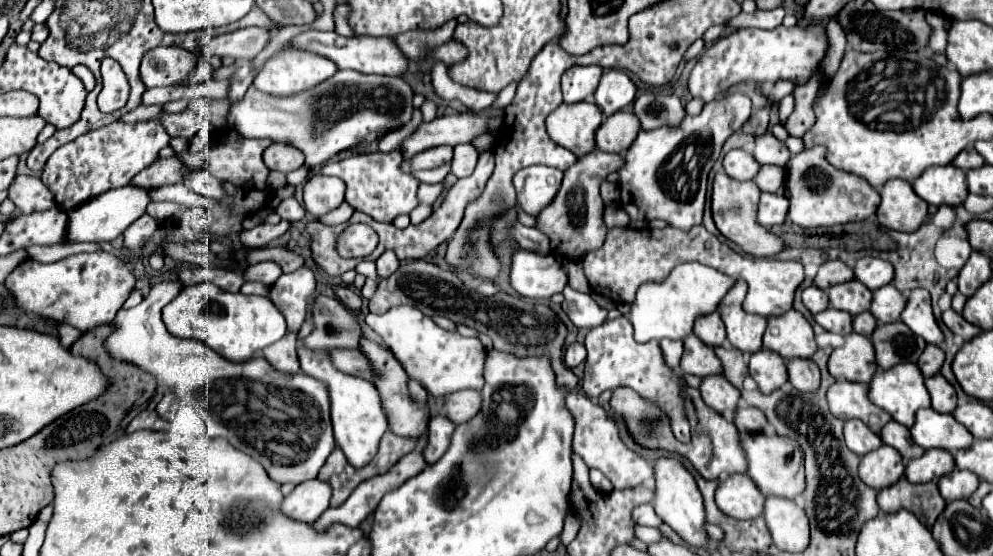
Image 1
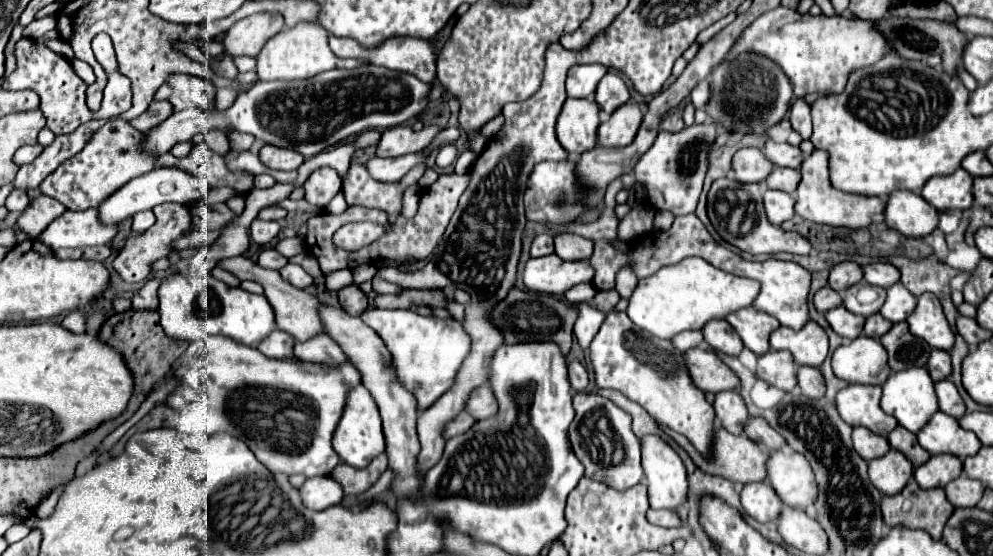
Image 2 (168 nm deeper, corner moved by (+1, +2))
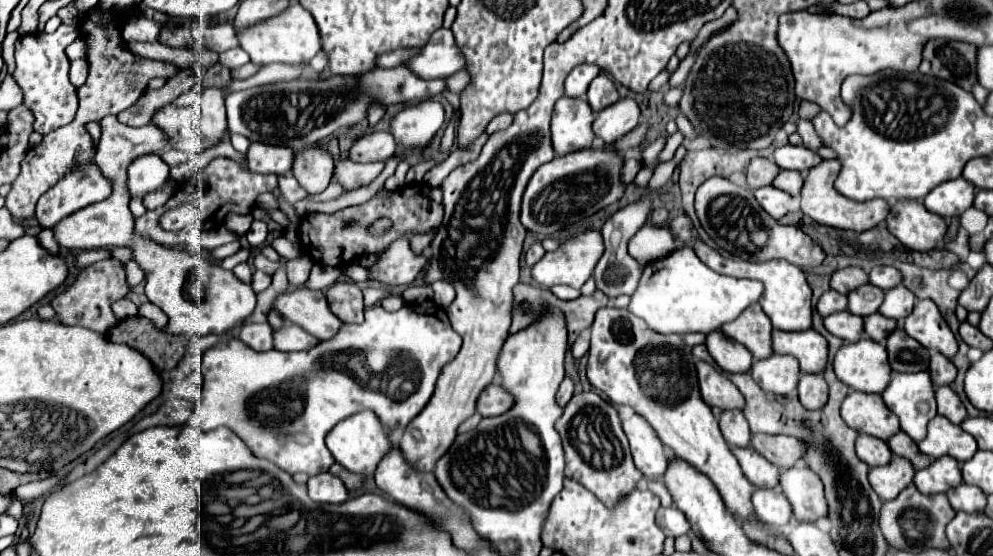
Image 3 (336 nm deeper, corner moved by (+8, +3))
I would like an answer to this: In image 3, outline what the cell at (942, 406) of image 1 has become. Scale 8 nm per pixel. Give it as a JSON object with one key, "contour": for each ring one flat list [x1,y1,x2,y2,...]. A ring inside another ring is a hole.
{"contour":[[939,386,935,390,935,398,937,398,937,410,941,416,949,418,953,424,963,422,963,418,967,416,967,410,951,386]]}

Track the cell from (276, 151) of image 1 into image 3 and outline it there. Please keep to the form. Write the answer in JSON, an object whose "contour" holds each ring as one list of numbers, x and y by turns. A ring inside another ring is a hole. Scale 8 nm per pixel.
{"contour":[[251,144,247,150,247,166,253,172,277,174,283,176,291,172,295,154,283,146,267,146,267,144]]}

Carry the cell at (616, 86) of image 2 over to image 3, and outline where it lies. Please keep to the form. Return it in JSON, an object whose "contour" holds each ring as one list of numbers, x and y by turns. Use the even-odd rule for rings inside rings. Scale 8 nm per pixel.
{"contour":[[599,74,591,84,589,84,589,90,587,90,587,100,593,108,593,112,599,112,611,104,615,104,619,100,619,92,613,84,611,78,607,78,605,74]]}

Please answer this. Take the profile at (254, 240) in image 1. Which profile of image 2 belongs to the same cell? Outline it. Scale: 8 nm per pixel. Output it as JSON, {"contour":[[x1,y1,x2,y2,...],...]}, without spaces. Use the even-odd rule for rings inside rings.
{"contour":[[254,219,252,227,250,227,250,237,258,243,258,245,266,245,270,243,280,231,280,225,276,221,262,221,262,219]]}

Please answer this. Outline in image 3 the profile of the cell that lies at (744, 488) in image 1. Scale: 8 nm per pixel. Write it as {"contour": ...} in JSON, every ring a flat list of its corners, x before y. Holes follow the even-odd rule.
{"contour":[[757,488,751,496,755,516,769,526,783,528,791,522,791,506,783,492,777,488]]}

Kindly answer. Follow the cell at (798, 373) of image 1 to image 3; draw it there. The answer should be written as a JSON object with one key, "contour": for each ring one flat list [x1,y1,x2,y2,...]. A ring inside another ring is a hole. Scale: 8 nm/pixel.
{"contour":[[801,374,797,392,801,404,809,410,815,410,827,402,827,382,821,374]]}

